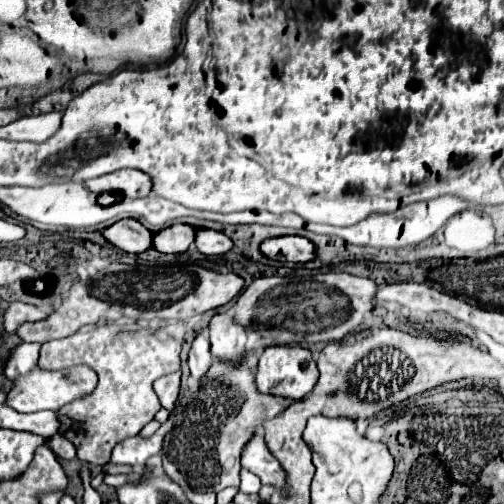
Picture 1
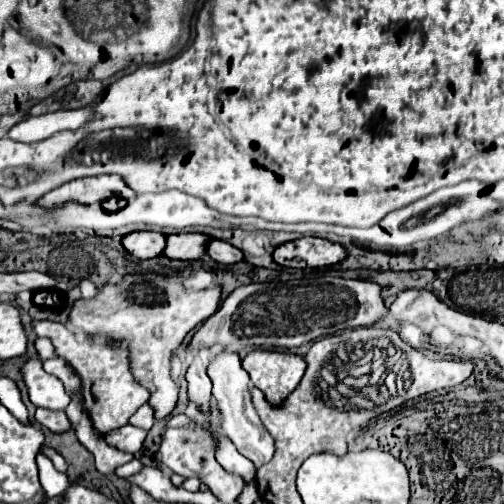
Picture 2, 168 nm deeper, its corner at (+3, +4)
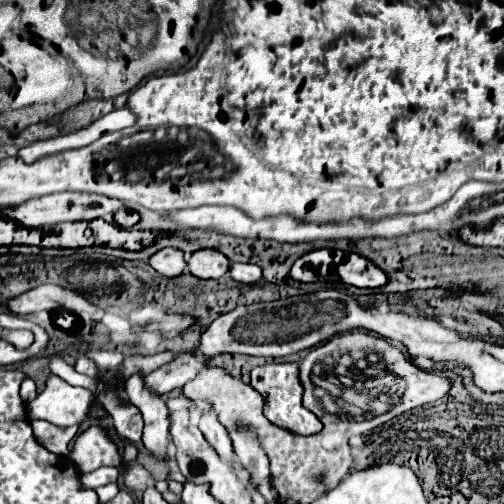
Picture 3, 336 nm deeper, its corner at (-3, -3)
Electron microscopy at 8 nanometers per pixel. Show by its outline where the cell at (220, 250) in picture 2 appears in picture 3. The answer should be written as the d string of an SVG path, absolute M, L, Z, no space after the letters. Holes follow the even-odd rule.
M232 263L230 277L240 283L256 283L258 279L262 279L262 271L260 267L250 265L250 263Z

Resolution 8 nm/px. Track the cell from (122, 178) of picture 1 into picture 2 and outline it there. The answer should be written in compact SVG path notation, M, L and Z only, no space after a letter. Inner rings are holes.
M94 176L94 178L78 178L66 182L36 200L42 208L54 208L58 204L66 204L70 200L78 204L96 204L108 198L132 198L134 192L124 184L120 176Z

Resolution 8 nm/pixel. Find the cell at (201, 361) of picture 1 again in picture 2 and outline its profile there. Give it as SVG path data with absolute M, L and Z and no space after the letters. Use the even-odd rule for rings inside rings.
M198 360L190 364L186 380L189 400L196 404L200 412L208 412L212 398L212 382L206 368Z

